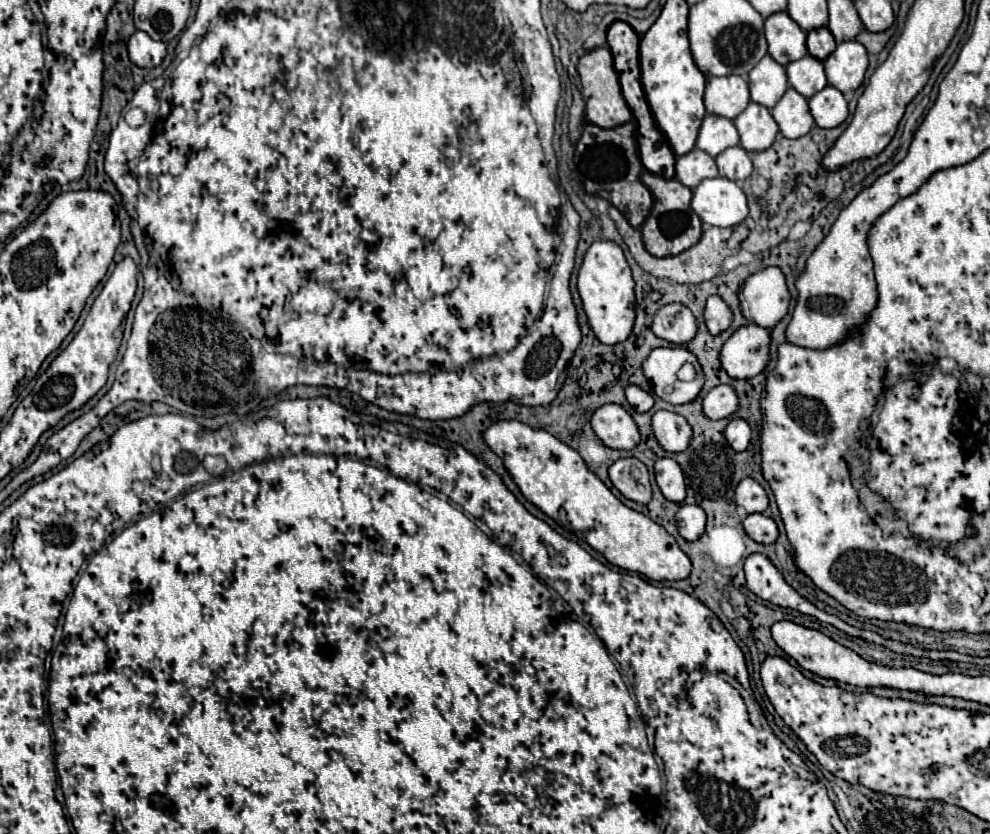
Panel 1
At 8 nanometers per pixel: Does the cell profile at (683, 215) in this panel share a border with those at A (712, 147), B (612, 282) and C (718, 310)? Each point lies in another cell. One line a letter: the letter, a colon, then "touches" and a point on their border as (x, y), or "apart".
A: apart
B: apart
C: apart

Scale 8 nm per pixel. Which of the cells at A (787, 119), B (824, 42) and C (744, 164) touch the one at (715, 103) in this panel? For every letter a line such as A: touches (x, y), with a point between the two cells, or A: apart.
A: apart
B: apart
C: apart

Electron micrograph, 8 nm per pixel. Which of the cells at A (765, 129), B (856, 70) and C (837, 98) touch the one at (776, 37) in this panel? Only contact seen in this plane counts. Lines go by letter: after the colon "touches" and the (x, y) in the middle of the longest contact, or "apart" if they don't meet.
A: apart
B: apart
C: apart

